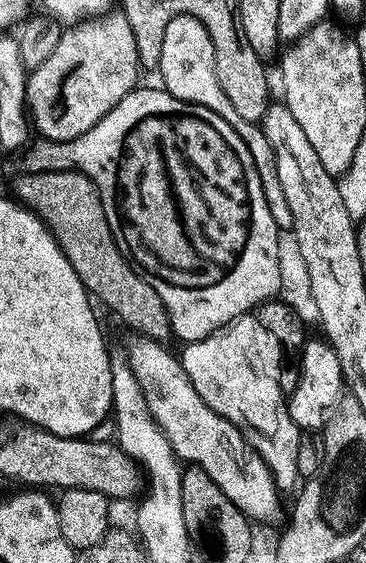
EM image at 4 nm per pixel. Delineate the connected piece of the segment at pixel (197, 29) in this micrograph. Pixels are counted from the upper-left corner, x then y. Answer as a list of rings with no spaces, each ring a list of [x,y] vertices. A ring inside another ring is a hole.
[[[181,16],[172,18],[166,28],[166,36],[162,40],[162,56],[158,67],[158,75],[162,81],[163,89],[174,95],[186,104],[194,104],[202,108],[210,108],[210,112],[218,112],[238,136],[242,136],[244,143],[250,148],[250,156],[254,156],[254,164],[258,164],[258,176],[262,176],[262,188],[266,192],[266,200],[270,204],[270,212],[274,212],[274,220],[280,225],[281,231],[292,230],[294,212],[290,212],[290,204],[286,201],[286,192],[282,192],[282,180],[278,178],[278,164],[274,156],[274,148],[257,123],[242,120],[242,116],[230,104],[226,92],[222,92],[222,84],[218,80],[216,71],[216,53],[214,40],[210,32],[197,20]]]

